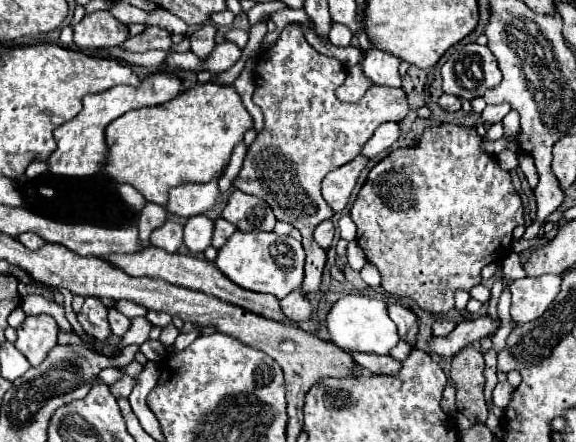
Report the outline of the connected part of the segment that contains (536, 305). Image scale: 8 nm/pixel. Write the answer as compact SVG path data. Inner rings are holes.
M540 275L534 279L516 279L510 285L510 293L510 315L516 325L524 325L538 319L544 313L544 309L554 301L554 297L560 293L560 277Z

